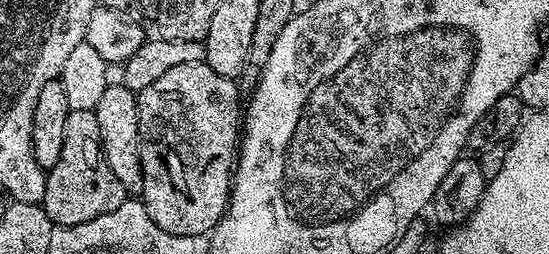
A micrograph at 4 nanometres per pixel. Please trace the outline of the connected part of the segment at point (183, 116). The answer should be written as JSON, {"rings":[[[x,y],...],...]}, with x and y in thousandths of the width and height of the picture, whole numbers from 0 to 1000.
{"rings":[[[362,236],[317,260],[317,276],[295,291],[288,323],[266,339],[248,382],[262,705],[259,799],[279,874],[310,921],[368,929],[384,917],[415,815],[426,618],[434,598],[430,335],[428,311],[393,291],[372,236]]]}

